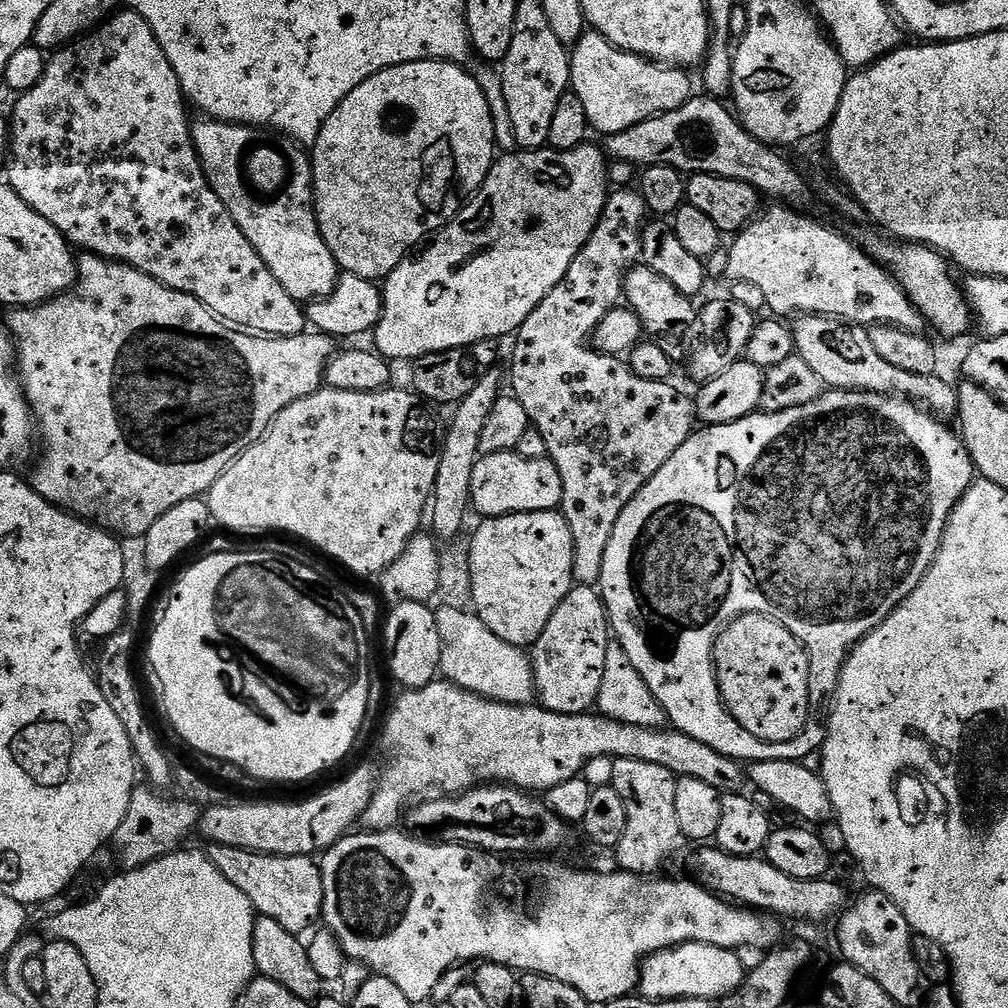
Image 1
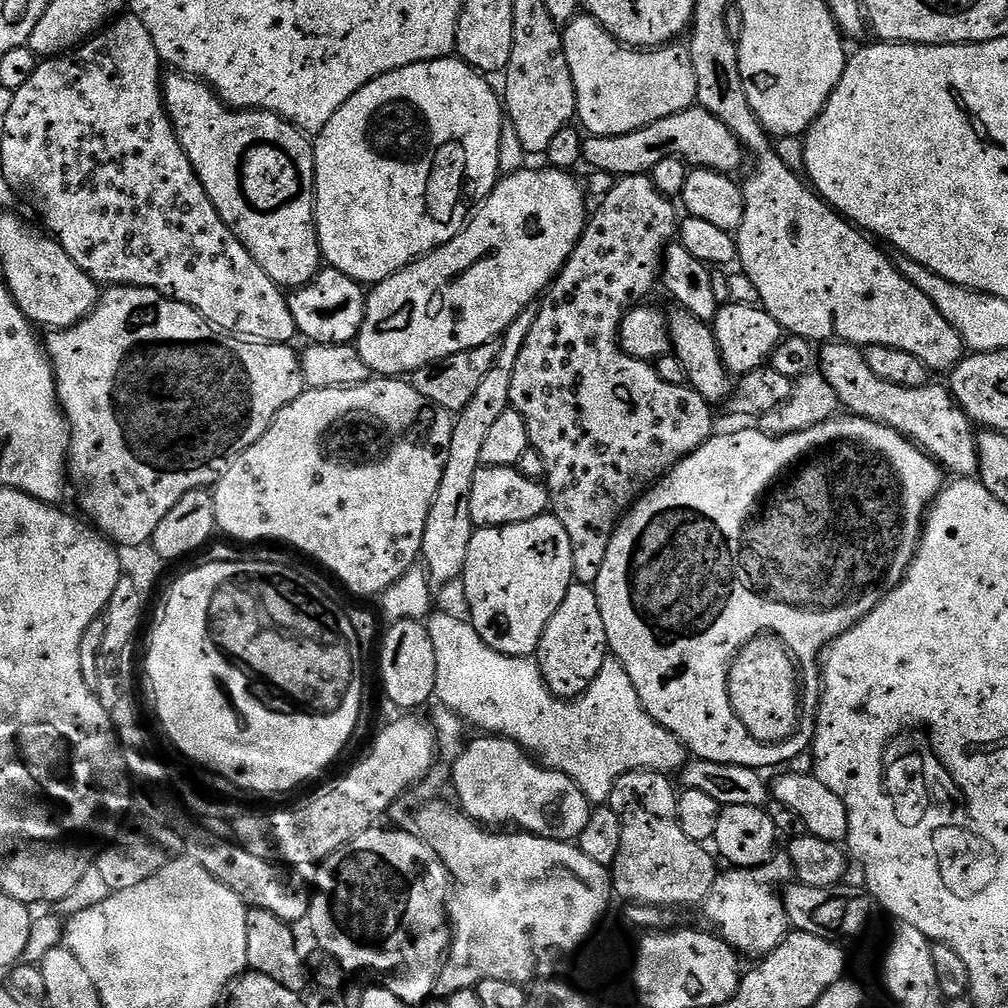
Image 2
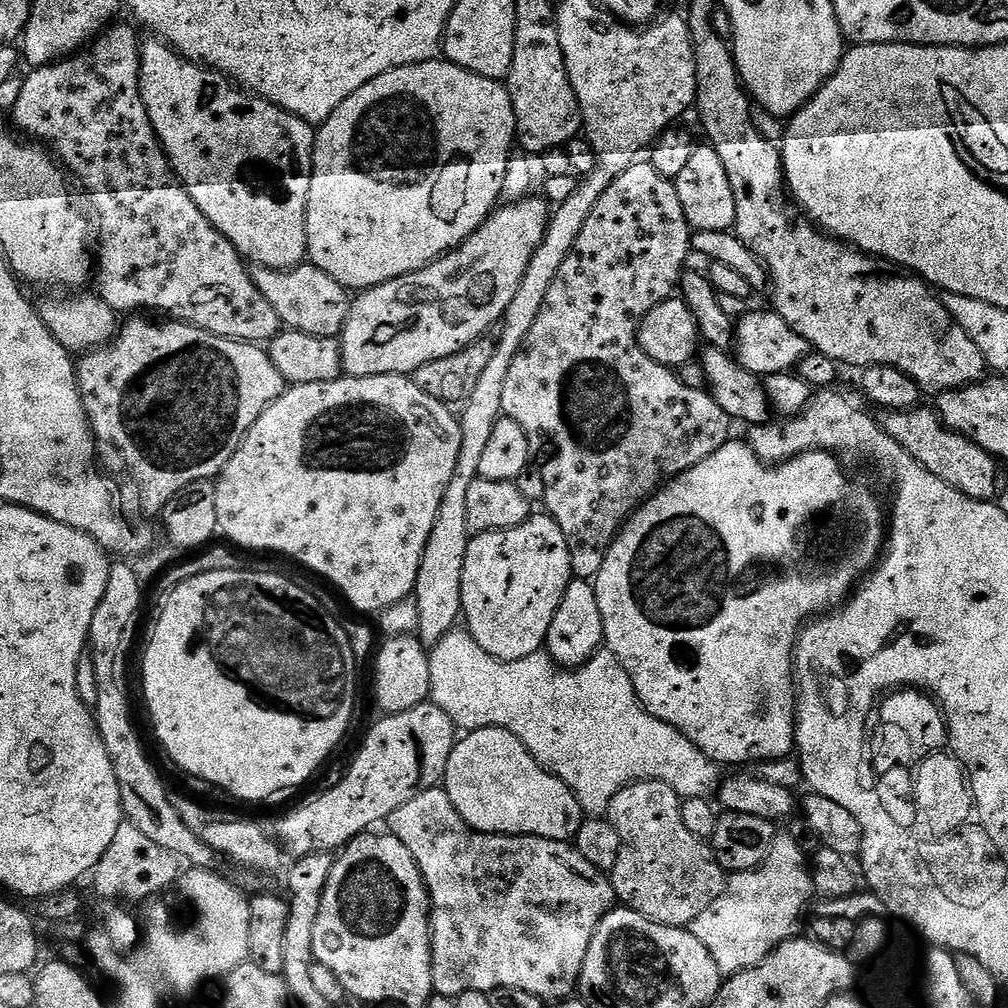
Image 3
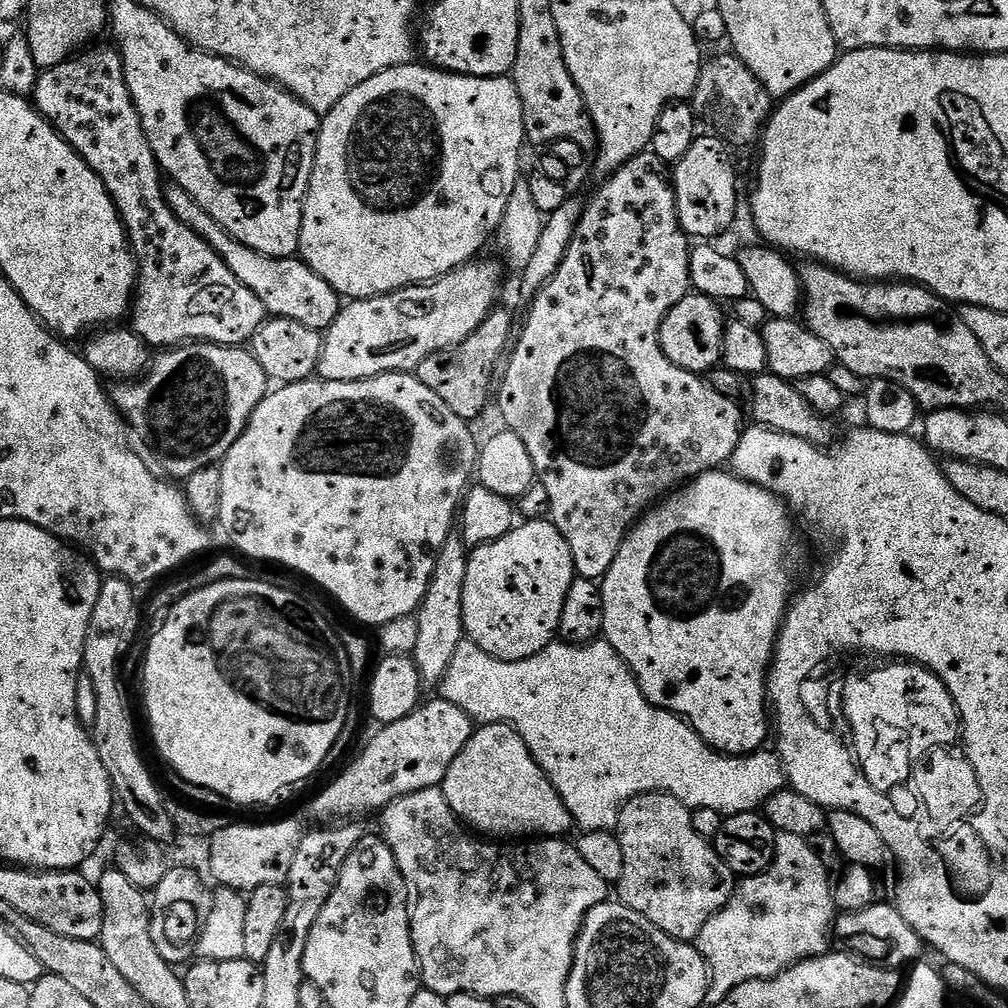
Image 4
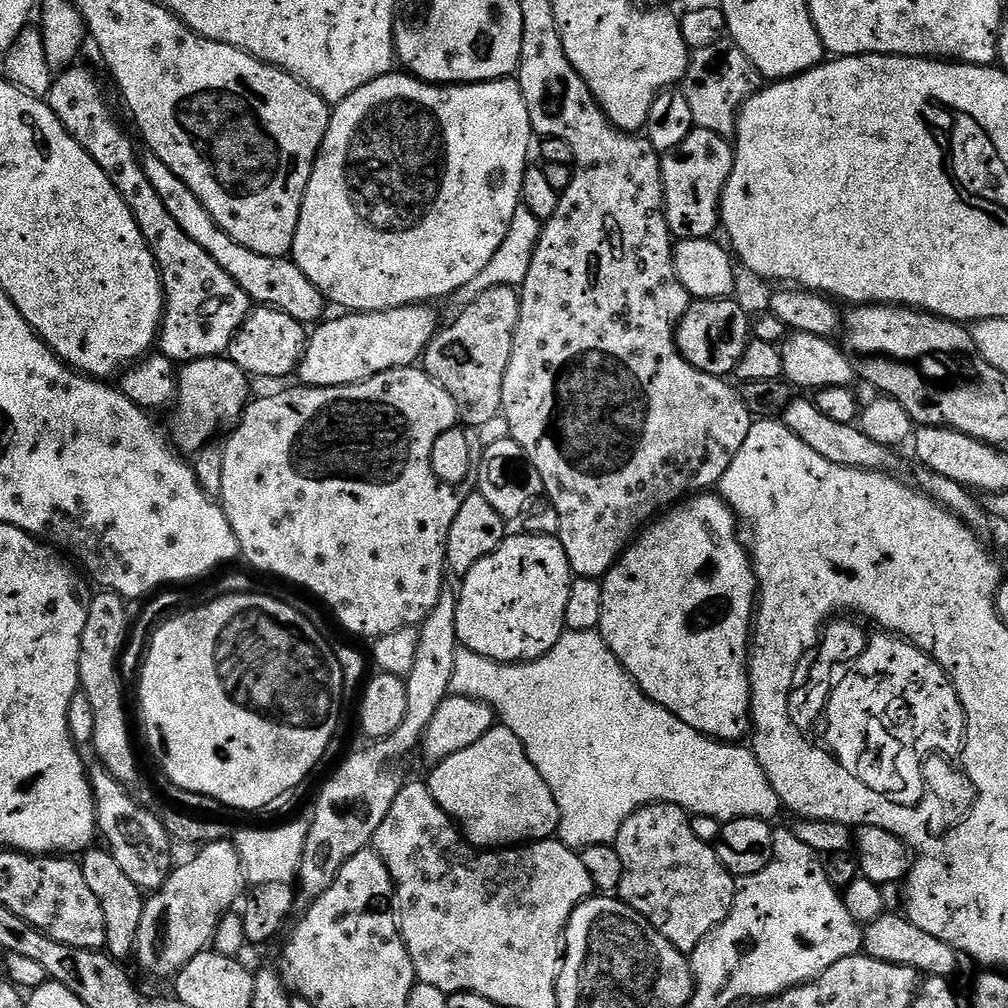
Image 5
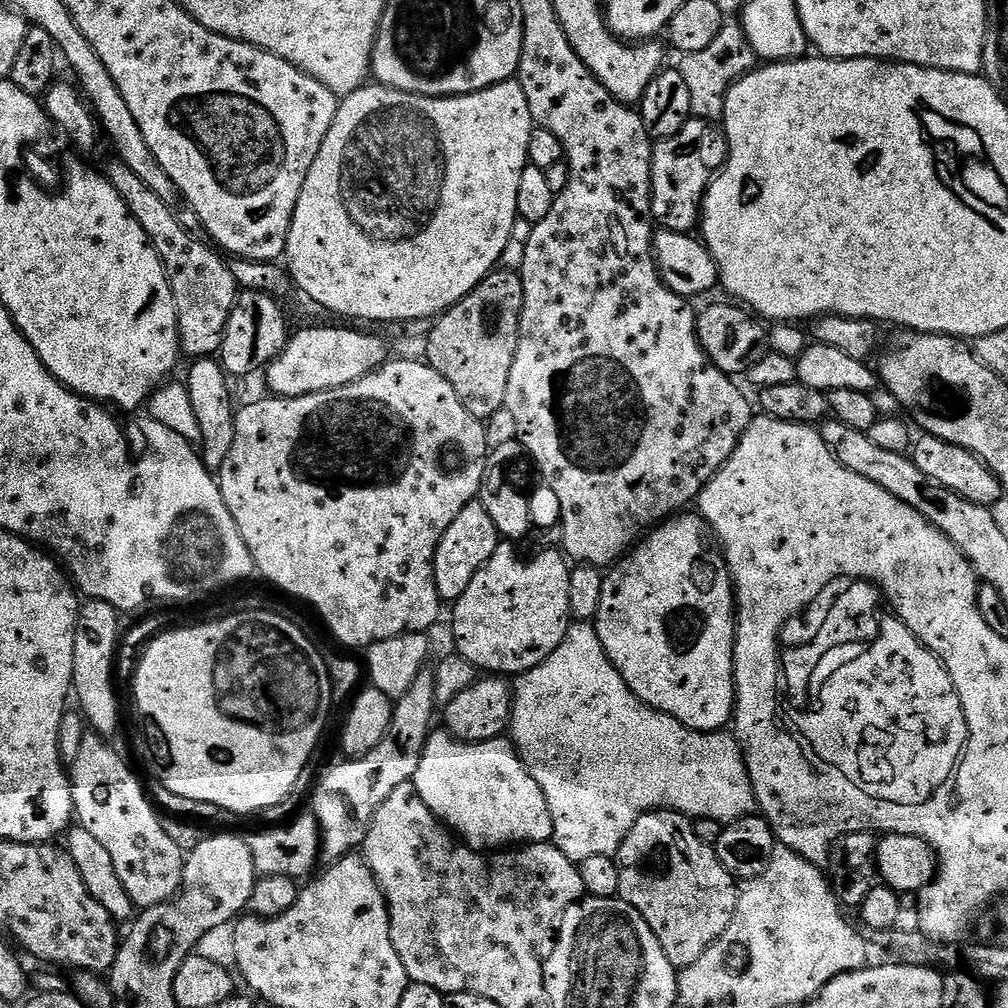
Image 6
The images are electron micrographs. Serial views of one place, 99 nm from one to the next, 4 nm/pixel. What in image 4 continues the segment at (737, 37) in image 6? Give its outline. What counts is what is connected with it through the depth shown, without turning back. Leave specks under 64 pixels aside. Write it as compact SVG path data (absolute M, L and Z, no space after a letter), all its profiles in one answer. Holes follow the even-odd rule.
M726 52L709 61L707 59L701 65L698 86L692 95L692 104L699 113L713 114L719 127L716 130L720 138L729 147L736 149L750 145L753 147L759 141L763 127L771 116L774 98L740 59Z

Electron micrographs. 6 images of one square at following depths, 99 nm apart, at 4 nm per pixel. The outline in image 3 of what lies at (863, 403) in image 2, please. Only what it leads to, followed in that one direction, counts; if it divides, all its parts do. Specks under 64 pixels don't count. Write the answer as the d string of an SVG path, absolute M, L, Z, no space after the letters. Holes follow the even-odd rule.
M917 406L906 412L885 411L882 430L890 434L890 438L894 438L894 442L898 442L898 446L902 446L902 450L906 450L910 458L914 458L926 471L934 474L934 478L942 478L946 486L954 486L954 490L966 494L966 498L995 501L1002 488L1001 465L996 457L982 450L982 446L978 446L963 432L950 430L940 421L939 412L924 407Z

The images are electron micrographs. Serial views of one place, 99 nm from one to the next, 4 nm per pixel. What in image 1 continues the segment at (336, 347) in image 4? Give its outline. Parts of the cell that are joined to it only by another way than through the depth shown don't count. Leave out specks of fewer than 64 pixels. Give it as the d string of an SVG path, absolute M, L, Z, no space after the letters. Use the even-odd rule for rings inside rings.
M585 142L582 146L565 152L520 150L515 154L501 155L493 163L480 191L460 209L460 213L435 233L415 255L397 266L383 281L384 305L380 320L374 329L375 351L389 362L397 362L396 360L415 362L426 354L438 354L446 350L470 346L474 342L482 342L483 340L499 341L500 336L511 337L515 334L522 326L522 322L526 322L526 318L530 318L530 314L534 314L534 310L542 302L542 298L546 298L546 294L550 294L554 290L554 286L558 286L558 282L562 282L562 278L566 278L566 270L570 270L570 262L574 262L574 258L578 258L582 246L586 246L590 234L594 234L595 227L598 226L600 215L603 214L610 195L610 185L608 183L609 161L597 145L596 148L592 142Z

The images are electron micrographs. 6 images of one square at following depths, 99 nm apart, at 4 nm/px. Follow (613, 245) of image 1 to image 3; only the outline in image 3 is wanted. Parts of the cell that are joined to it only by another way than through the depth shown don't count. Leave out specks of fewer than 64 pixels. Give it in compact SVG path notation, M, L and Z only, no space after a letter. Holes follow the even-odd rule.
M651 162L636 164L617 175L616 180L604 191L591 211L582 234L578 234L578 242L574 242L574 250L562 262L562 270L558 270L558 278L546 290L546 302L542 305L542 314L534 322L530 334L526 334L526 342L518 350L510 371L506 374L506 387L502 389L502 413L507 419L518 422L526 433L526 442L530 442L530 450L534 457L535 467L540 469L542 482L546 482L546 498L542 501L547 515L566 534L566 546L570 550L570 566L573 577L577 580L595 581L596 575L602 570L602 562L606 562L606 554L616 541L628 517L649 500L654 493L659 492L669 480L681 476L686 470L698 466L710 454L717 452L721 446L729 443L734 426L734 420L726 414L722 407L708 390L690 390L686 382L682 382L673 369L662 366L646 354L640 345L640 322L664 300L673 299L674 293L680 286L680 275L686 270L684 264L692 252L693 229L688 224L682 202L678 199L677 188L673 181L662 178L658 170L654 170Z

